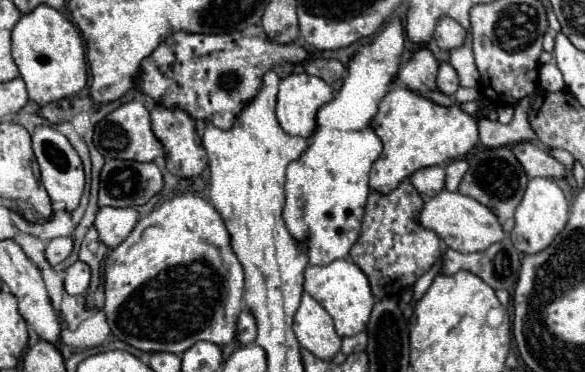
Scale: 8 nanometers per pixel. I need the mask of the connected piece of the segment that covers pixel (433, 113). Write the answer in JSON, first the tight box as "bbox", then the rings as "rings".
{"bbox":[370,84,496,192],"rings":[[[402,84],[392,86],[380,102],[376,118],[372,120],[384,150],[382,156],[372,164],[370,188],[388,192],[388,188],[396,188],[400,180],[410,178],[420,168],[442,166],[448,158],[464,158],[478,144],[478,122],[494,108],[496,106],[492,102],[482,100],[482,106],[476,114],[466,114],[460,104],[442,106]]]}

